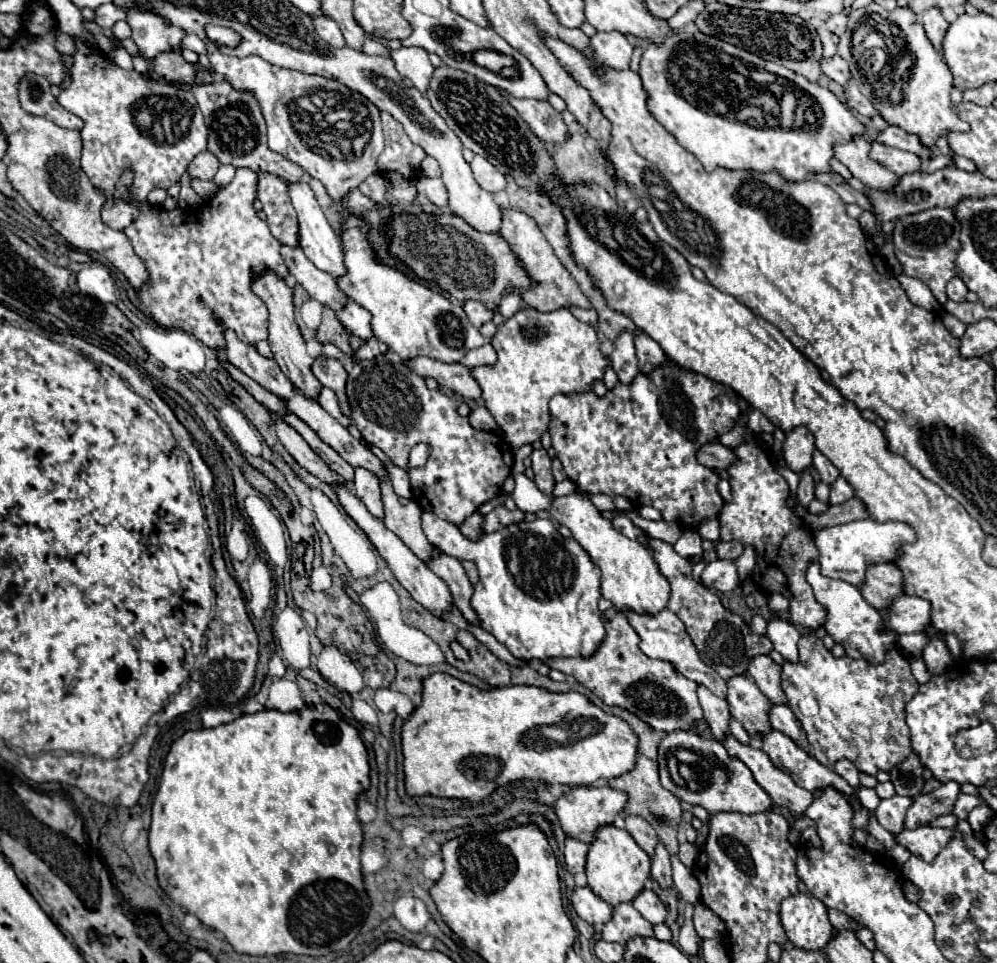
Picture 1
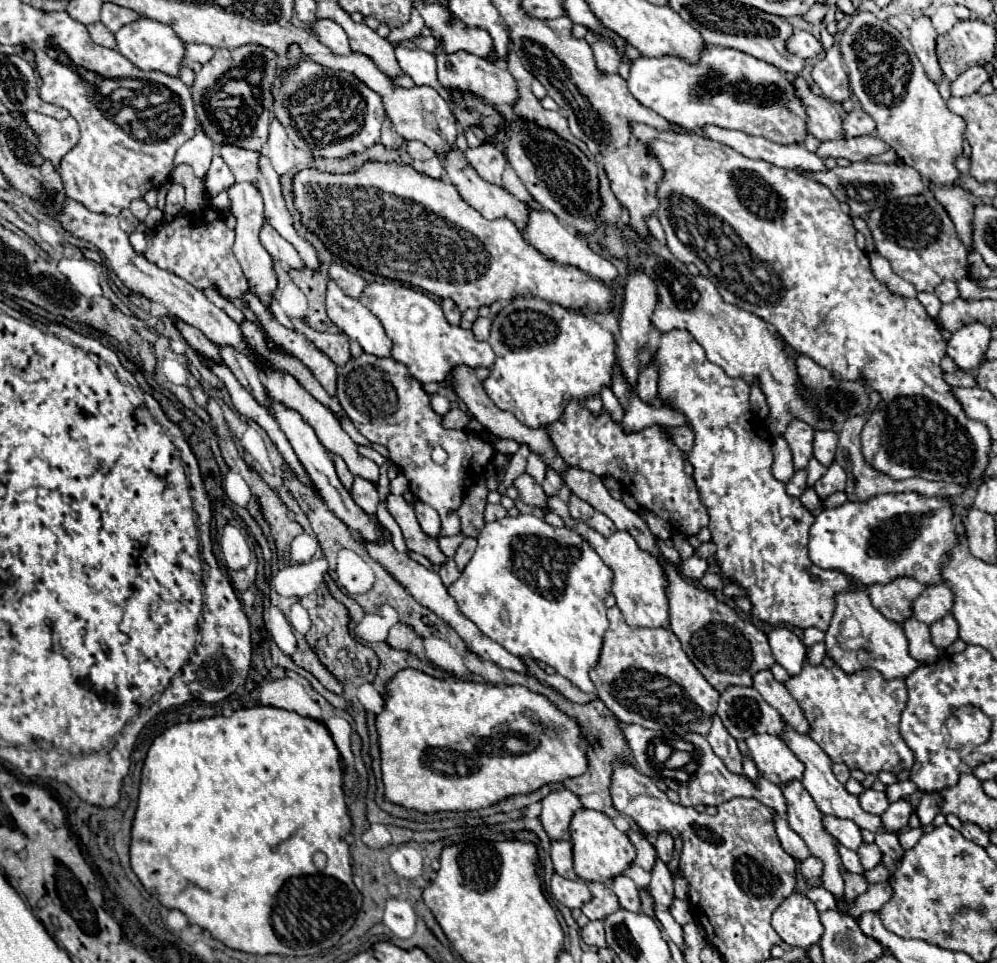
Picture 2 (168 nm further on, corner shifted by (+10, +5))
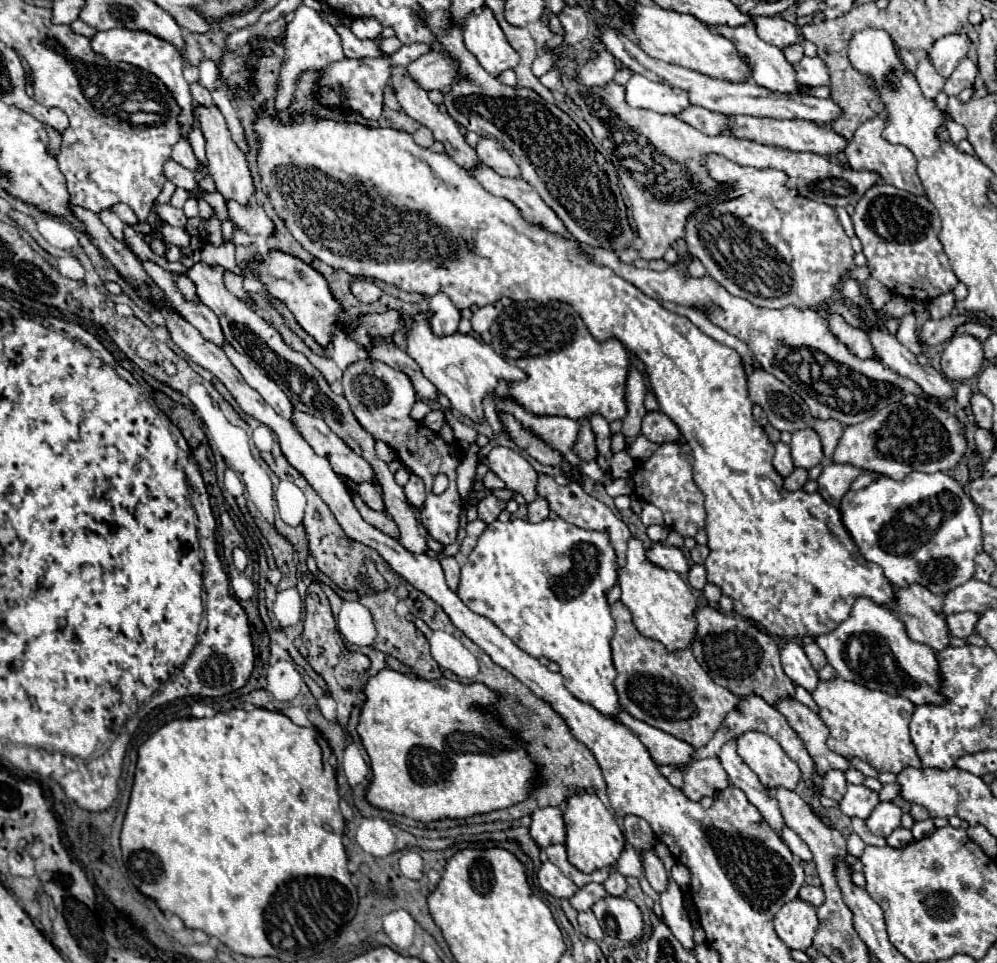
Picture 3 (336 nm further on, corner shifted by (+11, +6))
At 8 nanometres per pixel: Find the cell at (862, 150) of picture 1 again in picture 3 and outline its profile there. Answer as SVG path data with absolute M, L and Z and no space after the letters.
M718 26L714 30L722 36L726 36L738 48L738 54L742 56L742 60L750 60L750 76L758 86L770 88L772 92L782 92L782 94L788 94L788 96L792 96L792 94L794 96L810 96L810 86L802 84L794 76L794 68L792 68L790 62L786 62L782 50L772 46L772 44L766 44L764 40L758 40L758 34L754 32L752 26L738 26L738 28Z

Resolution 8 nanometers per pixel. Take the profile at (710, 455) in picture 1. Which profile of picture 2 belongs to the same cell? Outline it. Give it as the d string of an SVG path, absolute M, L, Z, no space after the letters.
M665 427L665 429L667 429L669 439L671 439L683 453L689 453L689 451L691 451L695 435L691 433L689 427Z

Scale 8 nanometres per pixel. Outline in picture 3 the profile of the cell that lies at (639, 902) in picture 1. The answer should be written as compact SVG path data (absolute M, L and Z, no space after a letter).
M616 872L616 874L610 874L610 878L604 882L604 888L610 896L626 896L628 884L626 884L626 878L620 872Z

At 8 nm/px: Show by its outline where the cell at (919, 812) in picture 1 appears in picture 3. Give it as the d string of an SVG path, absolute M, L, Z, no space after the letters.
M880 802L866 820L866 826L876 836L888 836L900 826L900 816L902 810L894 802Z

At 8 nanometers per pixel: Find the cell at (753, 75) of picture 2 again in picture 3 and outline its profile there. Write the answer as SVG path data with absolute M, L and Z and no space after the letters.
M632 74L632 78L626 84L626 102L634 108L648 108L658 114L672 114L672 116L692 106L688 92L682 92L680 88L668 84L646 80L644 76L638 74Z

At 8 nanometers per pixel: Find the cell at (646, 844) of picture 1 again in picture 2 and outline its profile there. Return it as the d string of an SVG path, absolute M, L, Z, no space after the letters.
M631 829L629 831L629 839L631 843L635 845L637 849L637 857L633 861L633 865L637 867L643 867L647 873L651 873L655 861L657 861L657 853L655 853L655 847L645 839L645 835L639 831L639 829Z

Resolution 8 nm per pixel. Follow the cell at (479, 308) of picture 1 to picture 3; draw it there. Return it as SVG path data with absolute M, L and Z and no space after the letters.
M436 294L428 300L428 308L434 312L430 326L434 334L454 334L458 330L460 312L446 294Z

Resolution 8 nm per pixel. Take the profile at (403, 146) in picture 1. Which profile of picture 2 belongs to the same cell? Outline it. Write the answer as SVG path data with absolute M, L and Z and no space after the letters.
M385 119L385 123L383 123L383 129L381 129L381 143L387 145L387 147L399 147L399 145L403 143L403 137L397 135L397 133L391 129L389 119Z

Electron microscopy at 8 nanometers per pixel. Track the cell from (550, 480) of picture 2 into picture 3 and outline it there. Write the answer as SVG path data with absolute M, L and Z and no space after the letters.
M538 496L532 504L528 504L528 520L530 522L542 522L546 520L550 514L550 506L546 504L546 500L542 500L542 496Z

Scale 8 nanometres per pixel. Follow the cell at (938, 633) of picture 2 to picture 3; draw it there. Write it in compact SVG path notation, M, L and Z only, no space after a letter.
M960 612L946 616L946 624L950 624L950 634L956 638L968 638L974 634L974 624L978 620L976 612Z

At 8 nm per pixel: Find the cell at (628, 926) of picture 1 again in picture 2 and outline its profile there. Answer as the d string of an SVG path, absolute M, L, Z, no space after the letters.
M605 887L603 897L593 897L591 901L587 901L581 911L589 917L589 919L603 919L611 913L615 913L615 909L619 909L619 901L615 897L615 893L611 889Z

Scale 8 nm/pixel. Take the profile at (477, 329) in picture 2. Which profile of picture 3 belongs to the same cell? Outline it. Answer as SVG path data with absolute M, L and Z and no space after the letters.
M494 302L494 304L488 304L488 306L478 308L470 320L474 332L480 334L484 340L488 340L488 331L500 310L502 310L502 304L500 302Z

